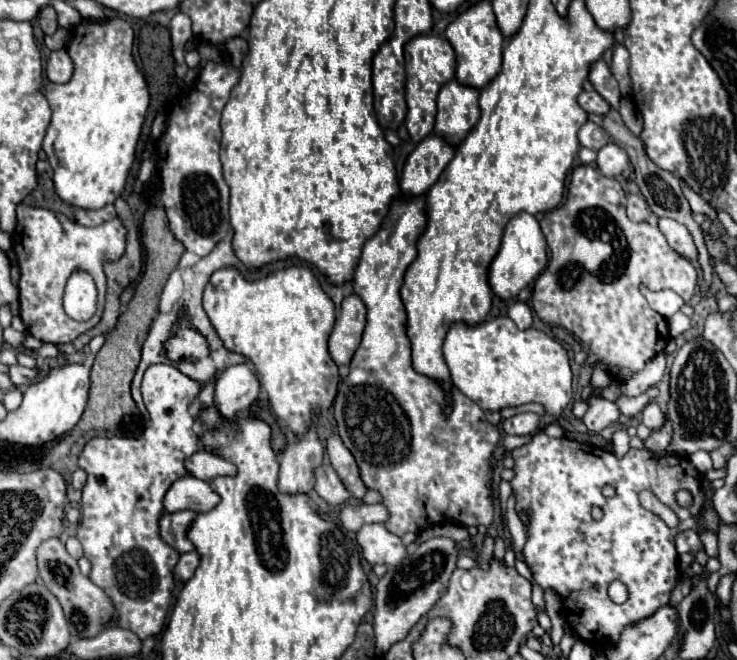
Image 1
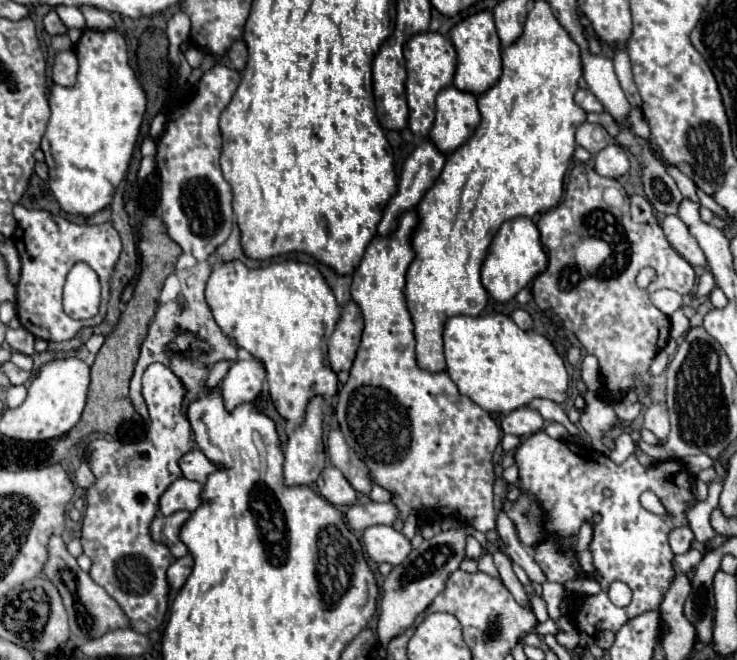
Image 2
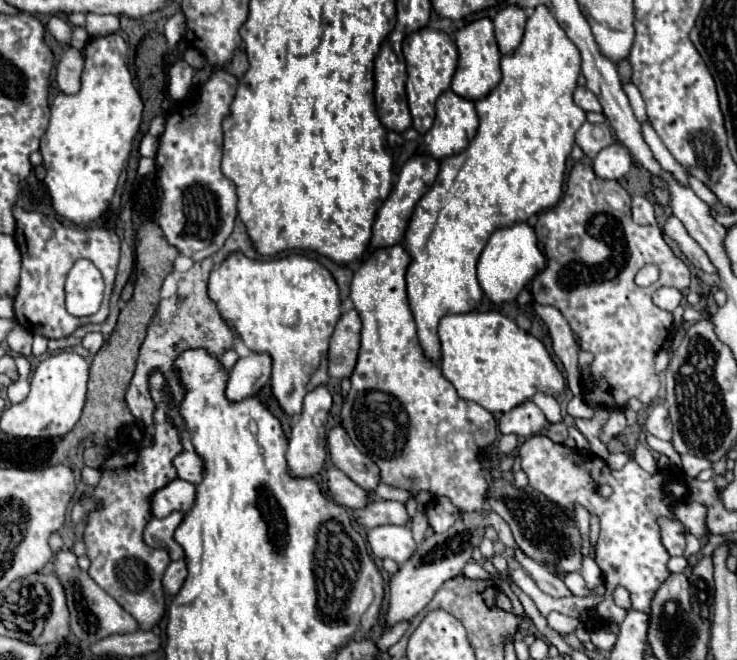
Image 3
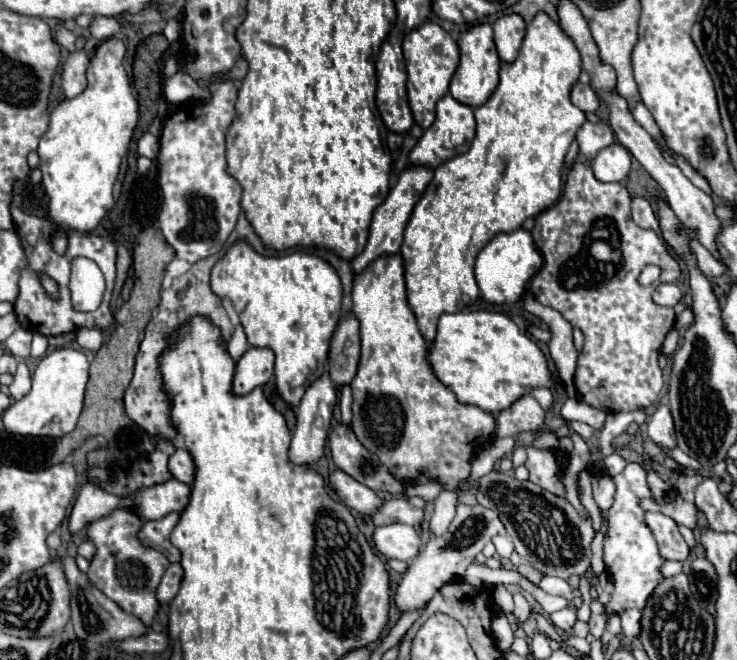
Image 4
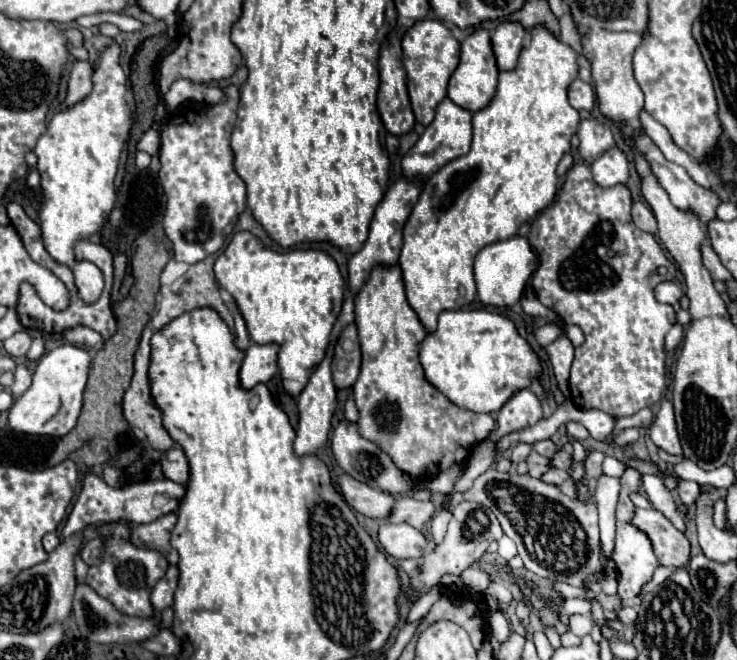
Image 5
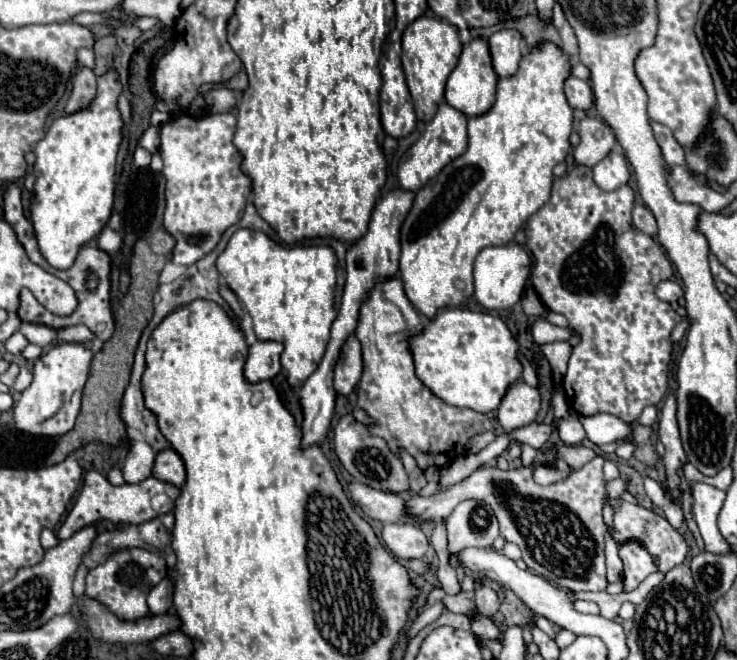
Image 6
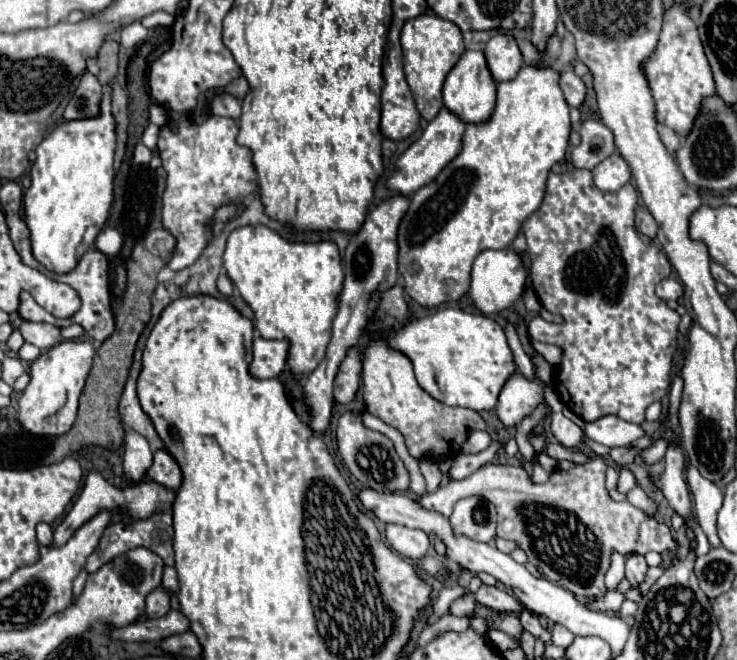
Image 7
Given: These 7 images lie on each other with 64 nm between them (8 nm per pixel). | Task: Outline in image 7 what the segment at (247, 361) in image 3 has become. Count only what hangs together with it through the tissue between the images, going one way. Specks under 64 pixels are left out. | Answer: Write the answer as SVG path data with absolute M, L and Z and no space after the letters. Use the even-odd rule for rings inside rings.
M256 338L252 346L252 362L250 362L250 374L254 378L276 378L284 366L286 366L286 354L288 354L288 340L264 340Z

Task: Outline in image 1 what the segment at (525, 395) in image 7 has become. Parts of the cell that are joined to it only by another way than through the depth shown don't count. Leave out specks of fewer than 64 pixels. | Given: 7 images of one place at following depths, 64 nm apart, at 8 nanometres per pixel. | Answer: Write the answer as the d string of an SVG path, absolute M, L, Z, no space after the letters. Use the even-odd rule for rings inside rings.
M522 412L508 420L502 420L502 430L506 434L532 434L540 426L540 416L534 412Z

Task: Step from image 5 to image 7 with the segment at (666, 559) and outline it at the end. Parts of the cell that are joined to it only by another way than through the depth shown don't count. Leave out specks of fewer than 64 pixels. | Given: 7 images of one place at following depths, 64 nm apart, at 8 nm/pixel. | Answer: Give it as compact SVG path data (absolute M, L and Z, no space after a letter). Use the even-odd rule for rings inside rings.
M600 456L570 470L556 470L546 484L532 482L522 466L486 464L464 480L440 484L436 492L424 494L418 504L448 518L458 500L466 496L486 496L498 512L498 536L516 542L540 576L580 598L604 596L604 574L610 566L608 558L612 550L618 550L620 554L646 554L650 550L658 554L670 552L672 564L680 560L680 546L674 540L672 530L630 502L614 502L604 486L604 474L606 462Z

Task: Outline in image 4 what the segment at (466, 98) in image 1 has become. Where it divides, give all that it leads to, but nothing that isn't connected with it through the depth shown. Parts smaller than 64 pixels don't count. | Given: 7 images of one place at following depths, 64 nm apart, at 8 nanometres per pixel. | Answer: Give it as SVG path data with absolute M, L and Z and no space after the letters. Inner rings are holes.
M450 94L438 100L436 104L436 120L434 124L424 132L416 148L410 152L410 164L416 166L440 166L444 160L464 154L468 150L468 144L472 144L472 136L476 134L476 120L474 120L474 110L468 104L462 104L454 100Z

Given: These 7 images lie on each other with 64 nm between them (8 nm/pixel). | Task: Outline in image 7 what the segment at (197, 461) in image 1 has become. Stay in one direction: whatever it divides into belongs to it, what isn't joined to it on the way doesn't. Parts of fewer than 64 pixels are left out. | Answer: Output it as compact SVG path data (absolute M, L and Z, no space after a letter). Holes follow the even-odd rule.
M158 450L154 454L154 462L148 470L148 478L166 488L178 490L182 484L182 470L180 470L178 462L166 450Z

